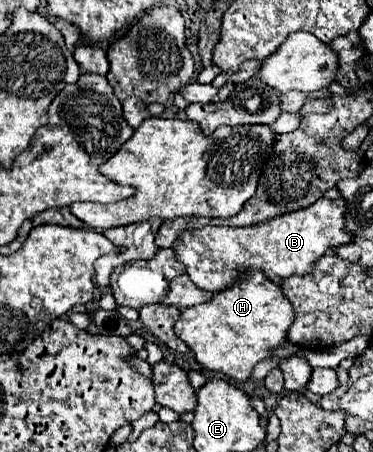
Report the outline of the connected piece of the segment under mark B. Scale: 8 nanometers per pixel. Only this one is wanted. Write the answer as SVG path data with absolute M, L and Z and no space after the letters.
M321 197L307 209L277 215L267 223L255 223L251 227L201 227L183 231L173 243L173 251L185 265L191 281L203 291L217 293L247 269L259 269L267 279L279 283L279 279L309 273L311 265L329 249L351 243L353 237L345 231L345 209L341 199L329 201Z

